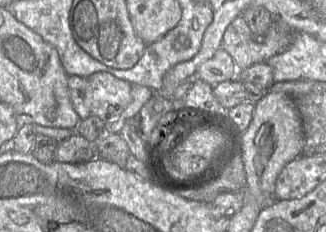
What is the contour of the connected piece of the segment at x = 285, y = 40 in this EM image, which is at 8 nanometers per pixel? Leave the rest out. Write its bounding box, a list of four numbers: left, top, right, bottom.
[222,17,295,69]

